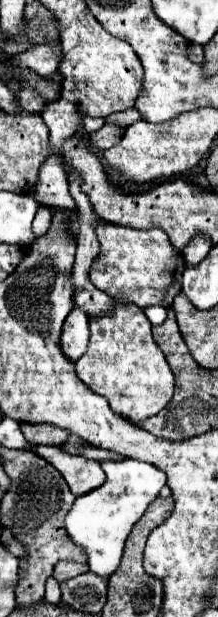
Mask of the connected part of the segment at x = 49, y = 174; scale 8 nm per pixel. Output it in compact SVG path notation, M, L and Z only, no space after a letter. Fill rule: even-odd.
M57 155L47 157L45 165L41 167L41 179L39 185L35 187L33 197L47 207L63 207L75 211L75 201L71 199L65 169L59 159L61 157Z

